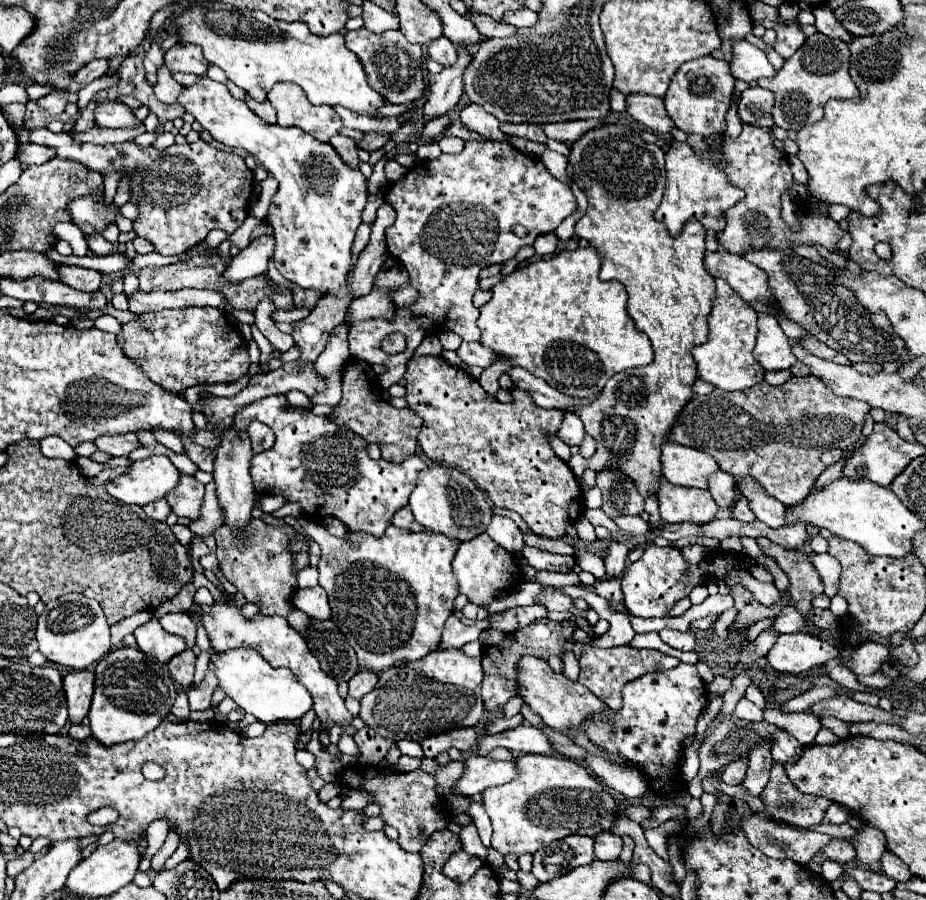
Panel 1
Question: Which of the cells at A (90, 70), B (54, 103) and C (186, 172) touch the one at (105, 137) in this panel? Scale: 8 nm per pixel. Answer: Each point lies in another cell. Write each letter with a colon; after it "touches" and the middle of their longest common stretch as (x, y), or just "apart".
A: apart
B: apart
C: touches (97, 143)

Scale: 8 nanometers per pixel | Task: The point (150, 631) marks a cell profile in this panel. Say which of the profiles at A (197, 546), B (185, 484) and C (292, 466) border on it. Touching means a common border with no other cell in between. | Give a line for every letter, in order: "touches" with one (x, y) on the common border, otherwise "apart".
A: apart
B: apart
C: apart

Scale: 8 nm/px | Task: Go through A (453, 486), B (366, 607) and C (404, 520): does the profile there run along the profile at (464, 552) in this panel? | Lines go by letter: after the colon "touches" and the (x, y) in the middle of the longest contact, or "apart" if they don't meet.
A: touches (473, 537)
B: touches (452, 570)
C: apart

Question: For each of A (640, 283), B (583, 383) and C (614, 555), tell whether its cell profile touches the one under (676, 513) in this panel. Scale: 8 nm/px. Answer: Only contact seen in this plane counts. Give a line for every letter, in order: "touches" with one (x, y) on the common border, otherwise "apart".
A: touches (658, 487)
B: apart
C: apart

